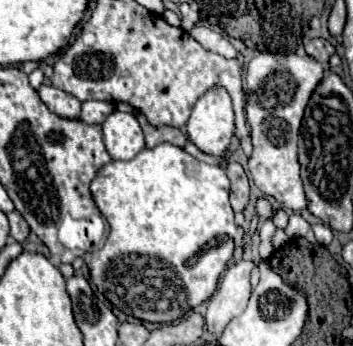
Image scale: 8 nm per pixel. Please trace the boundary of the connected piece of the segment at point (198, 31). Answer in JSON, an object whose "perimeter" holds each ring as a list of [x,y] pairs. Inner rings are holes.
{"perimeter":[[[196,25],[189,34],[210,52],[216,52],[216,54],[220,54],[224,58],[236,58],[238,56],[238,52],[228,42],[228,38],[224,38],[222,33],[216,29]]]}

